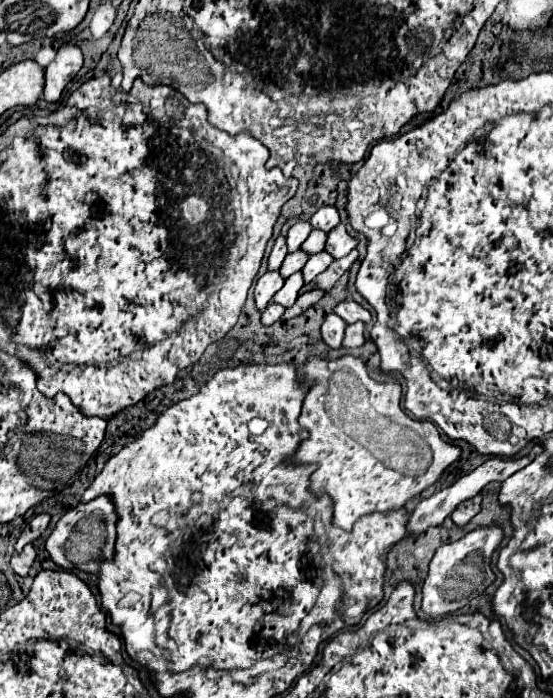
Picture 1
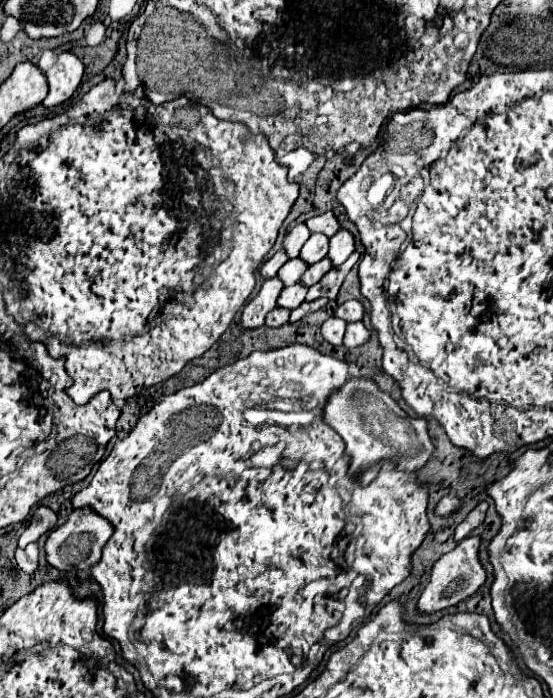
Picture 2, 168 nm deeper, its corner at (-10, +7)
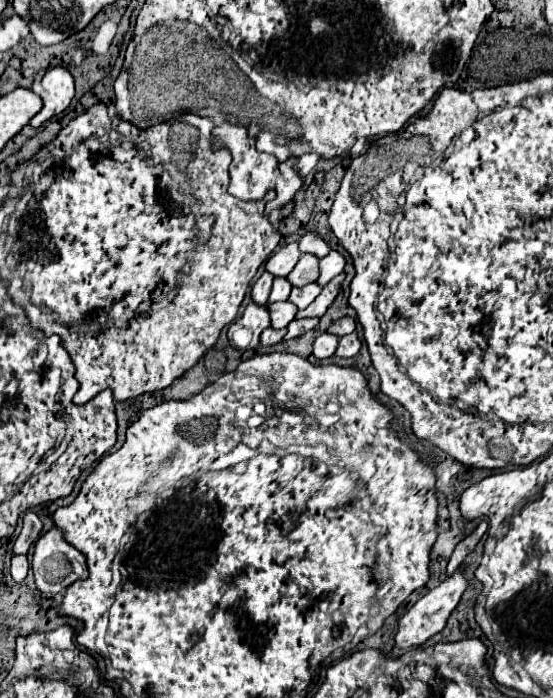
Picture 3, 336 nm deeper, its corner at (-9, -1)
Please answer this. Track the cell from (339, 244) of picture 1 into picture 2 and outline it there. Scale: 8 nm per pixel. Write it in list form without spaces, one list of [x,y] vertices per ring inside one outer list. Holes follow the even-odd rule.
[[[338,230],[336,236],[330,238],[330,252],[328,258],[332,260],[332,266],[340,266],[348,260],[348,256],[354,252],[354,236],[348,230]]]

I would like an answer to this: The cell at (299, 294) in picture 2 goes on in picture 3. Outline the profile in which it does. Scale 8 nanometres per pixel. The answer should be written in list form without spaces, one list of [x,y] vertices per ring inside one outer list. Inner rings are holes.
[[[285,300],[285,302],[273,302],[269,304],[269,314],[271,314],[271,326],[273,328],[285,328],[297,314],[297,308]]]

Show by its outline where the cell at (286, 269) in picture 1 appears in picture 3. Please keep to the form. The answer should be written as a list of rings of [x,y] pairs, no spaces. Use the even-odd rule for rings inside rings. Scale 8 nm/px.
[[[275,278],[275,280],[273,280],[273,290],[271,290],[269,302],[287,300],[289,294],[291,294],[291,282],[289,282],[287,278]]]

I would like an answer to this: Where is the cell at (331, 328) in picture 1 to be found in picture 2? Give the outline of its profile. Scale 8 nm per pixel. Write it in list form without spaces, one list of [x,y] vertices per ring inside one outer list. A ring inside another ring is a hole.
[[[330,316],[324,324],[322,324],[322,336],[328,344],[332,346],[340,346],[342,344],[342,338],[344,338],[344,332],[346,332],[346,322],[336,318],[336,316]]]

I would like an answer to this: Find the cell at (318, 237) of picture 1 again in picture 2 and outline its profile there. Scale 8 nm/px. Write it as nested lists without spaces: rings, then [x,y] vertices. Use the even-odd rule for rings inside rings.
[[[312,234],[308,238],[308,242],[304,244],[302,252],[300,252],[300,258],[312,266],[316,262],[320,262],[320,258],[324,258],[328,254],[328,238],[324,234]]]

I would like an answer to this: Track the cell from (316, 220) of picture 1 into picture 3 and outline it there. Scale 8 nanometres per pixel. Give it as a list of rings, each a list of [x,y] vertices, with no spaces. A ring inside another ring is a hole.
[[[305,232],[299,238],[299,248],[301,248],[301,252],[311,252],[311,254],[317,254],[319,258],[327,256],[331,250],[329,244],[317,232]]]

